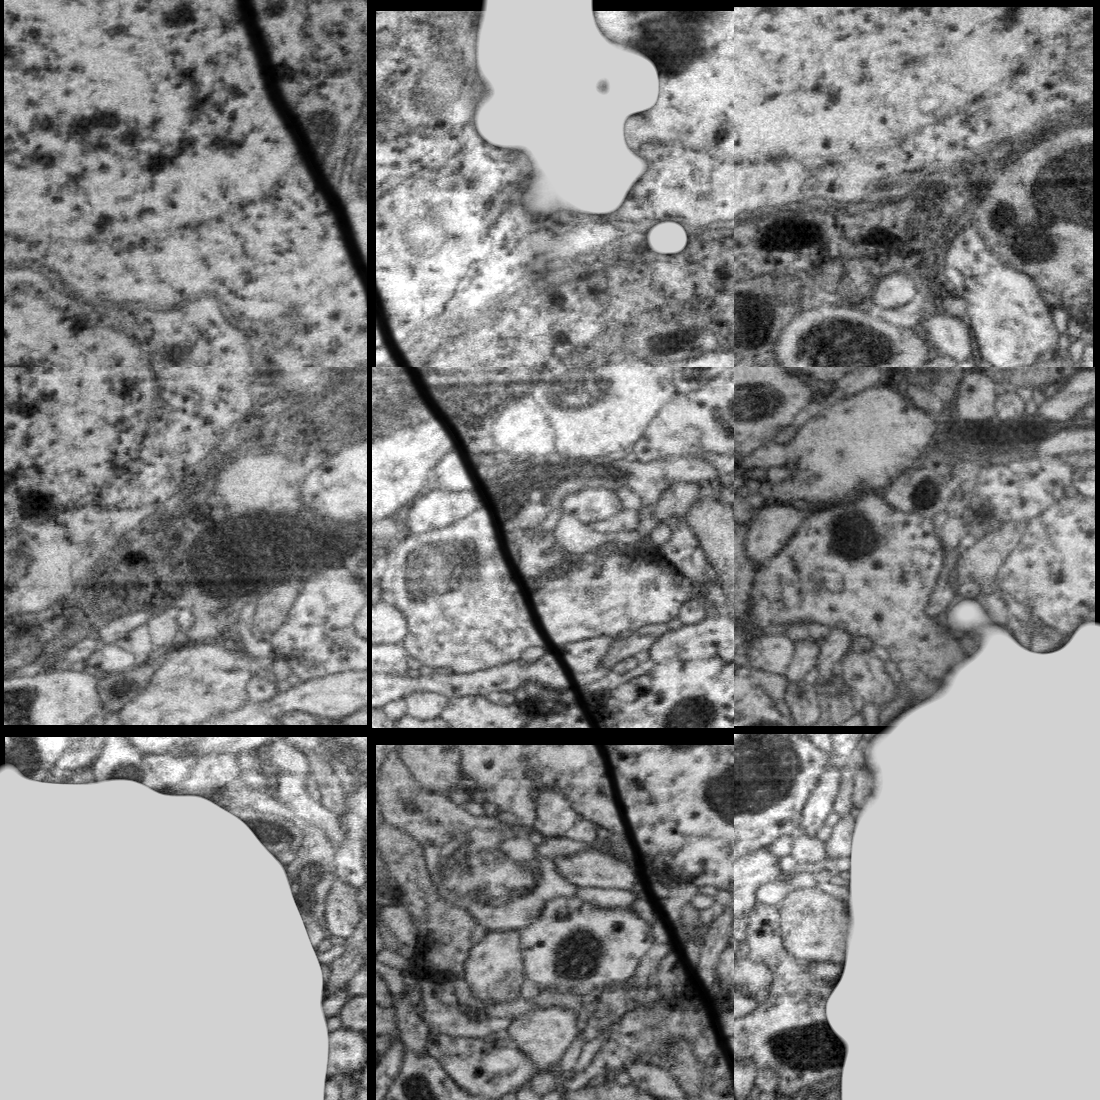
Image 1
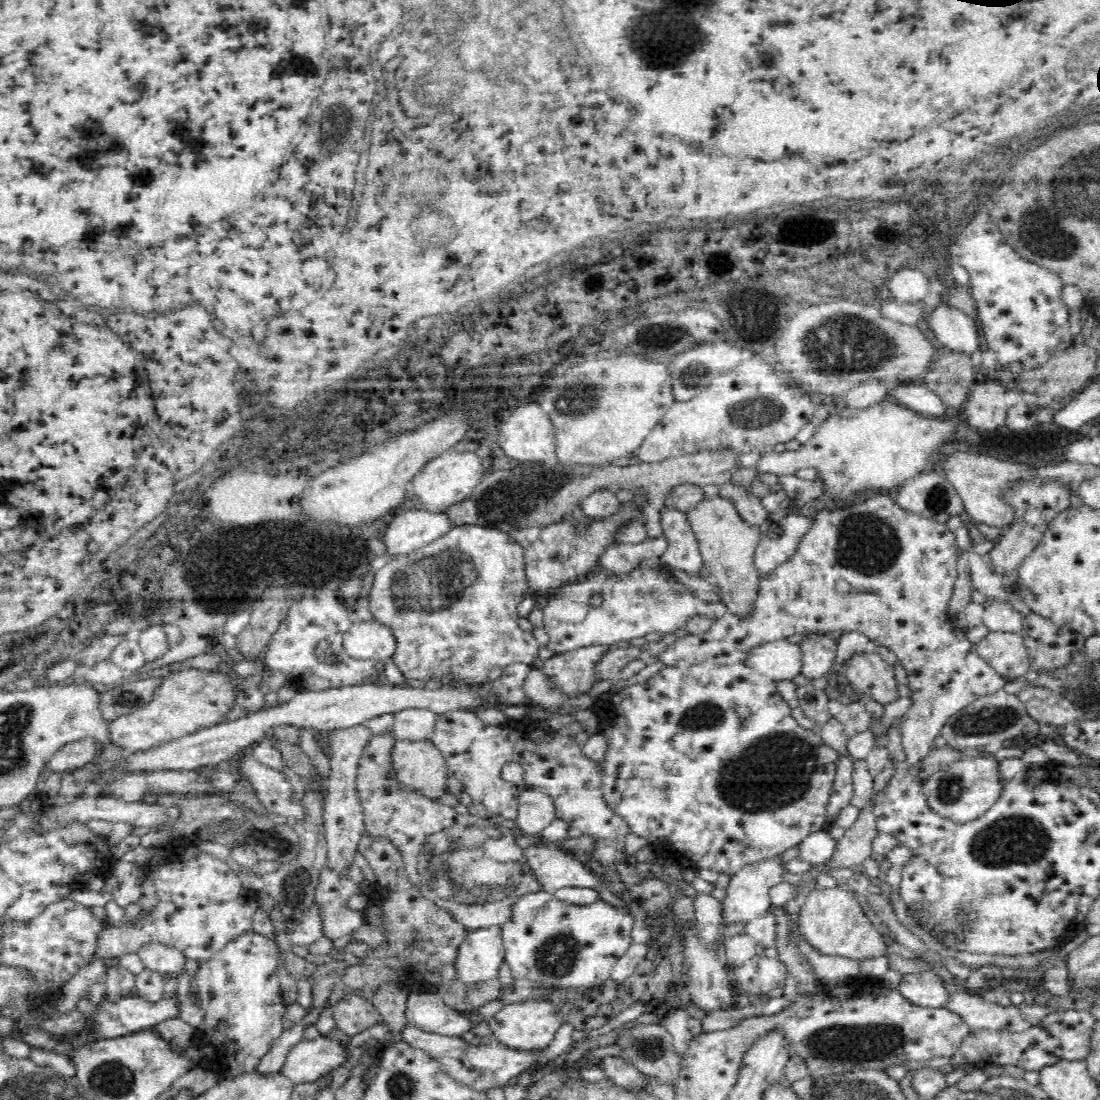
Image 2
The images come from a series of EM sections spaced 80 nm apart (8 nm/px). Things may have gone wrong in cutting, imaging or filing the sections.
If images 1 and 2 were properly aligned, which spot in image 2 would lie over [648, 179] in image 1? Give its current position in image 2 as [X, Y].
[645, 166]

